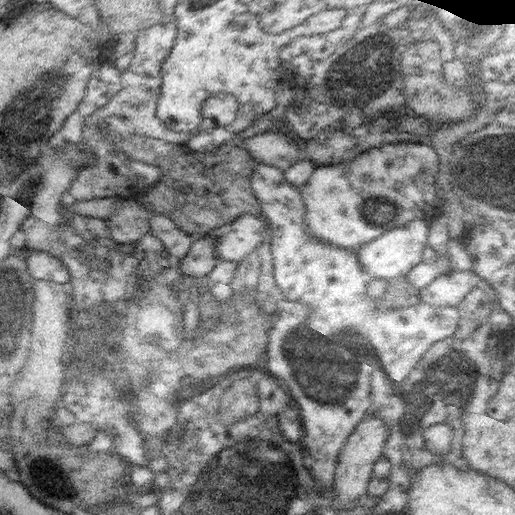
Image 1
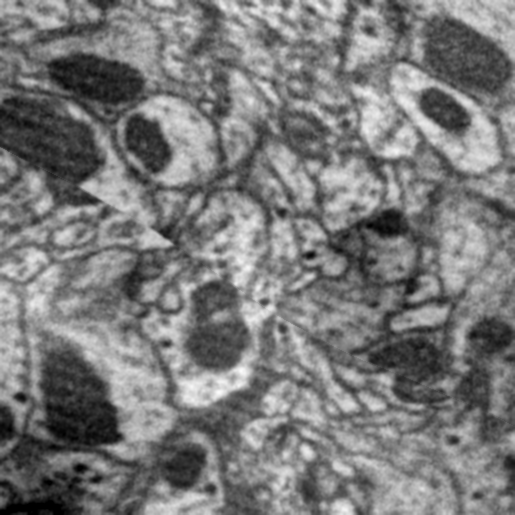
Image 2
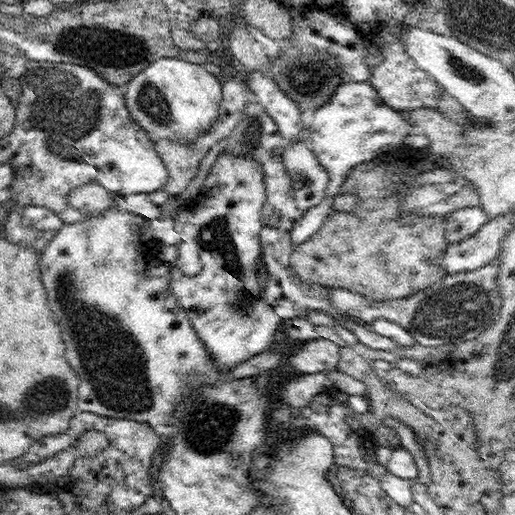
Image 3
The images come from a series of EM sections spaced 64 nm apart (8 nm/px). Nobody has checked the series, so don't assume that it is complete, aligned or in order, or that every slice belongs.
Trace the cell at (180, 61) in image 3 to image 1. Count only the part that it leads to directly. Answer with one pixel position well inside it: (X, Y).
(346, 204)

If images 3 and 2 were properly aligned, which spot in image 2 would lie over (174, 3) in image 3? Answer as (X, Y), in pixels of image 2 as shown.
(160, 34)

